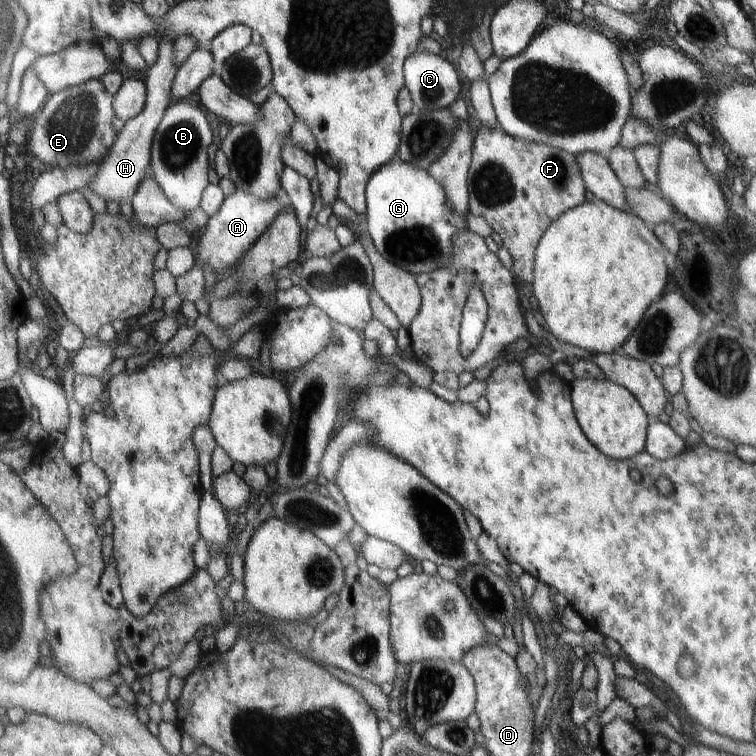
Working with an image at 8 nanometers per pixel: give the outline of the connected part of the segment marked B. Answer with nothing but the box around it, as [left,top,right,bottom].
[151,99,213,214]

